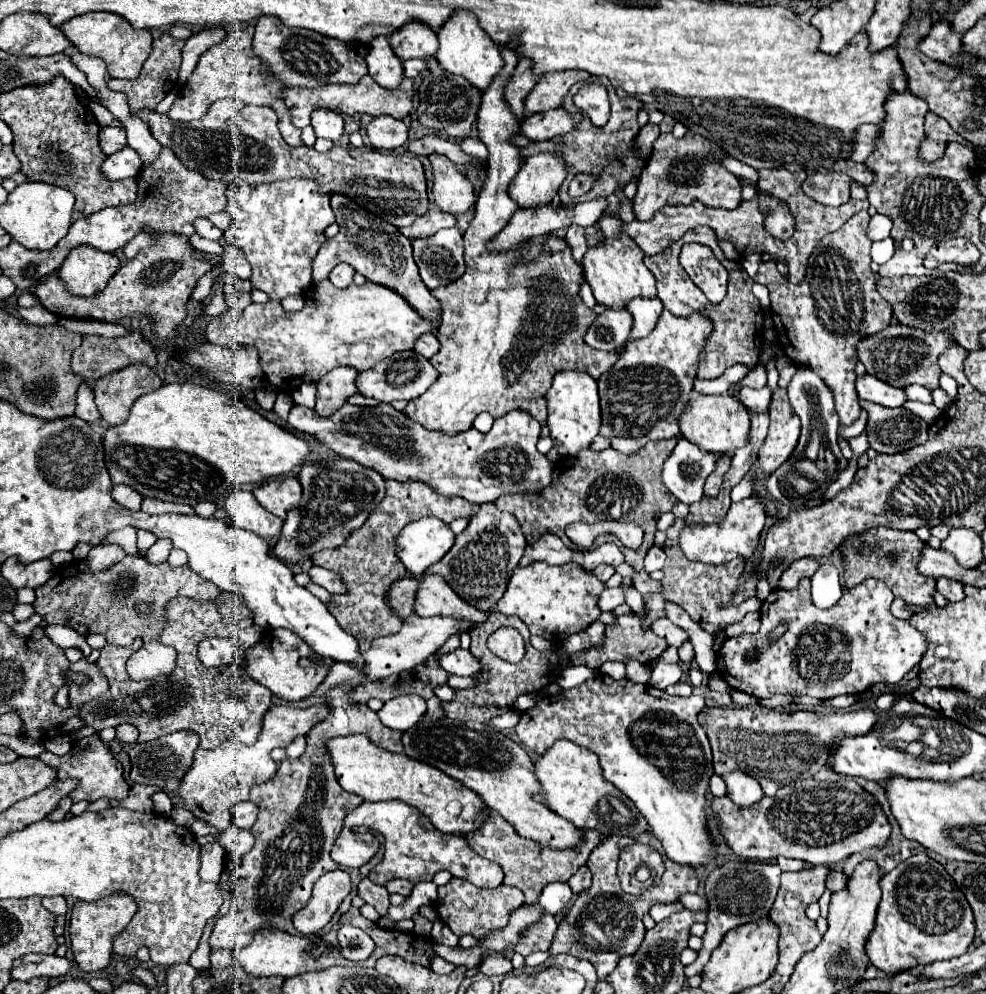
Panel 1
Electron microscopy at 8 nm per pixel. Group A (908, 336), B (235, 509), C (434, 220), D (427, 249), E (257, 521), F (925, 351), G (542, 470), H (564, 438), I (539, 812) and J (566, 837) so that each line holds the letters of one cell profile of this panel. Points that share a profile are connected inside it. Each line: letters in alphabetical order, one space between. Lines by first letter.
A F
B E
C
D
G
H
I J

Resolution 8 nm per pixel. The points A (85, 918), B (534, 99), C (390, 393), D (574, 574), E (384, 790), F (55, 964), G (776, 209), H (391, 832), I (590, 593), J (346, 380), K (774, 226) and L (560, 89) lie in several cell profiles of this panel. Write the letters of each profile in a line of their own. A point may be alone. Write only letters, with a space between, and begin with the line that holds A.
A
B L
C
D I
E
F
G K
H
J

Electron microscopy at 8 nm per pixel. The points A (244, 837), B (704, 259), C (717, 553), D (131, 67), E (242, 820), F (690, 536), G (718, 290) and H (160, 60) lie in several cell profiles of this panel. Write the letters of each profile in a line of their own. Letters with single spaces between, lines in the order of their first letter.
A
B G
C F
D
E
H

